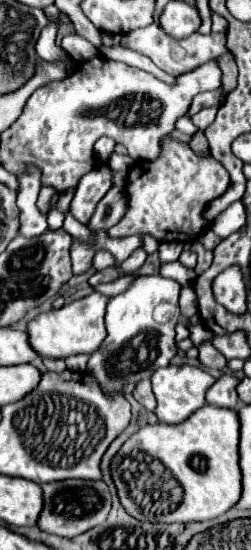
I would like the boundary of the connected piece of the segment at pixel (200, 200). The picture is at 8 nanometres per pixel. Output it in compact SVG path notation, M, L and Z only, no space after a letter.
M165 138L163 154L159 160L137 162L135 168L129 172L129 178L127 178L129 210L113 228L107 230L107 236L121 238L121 236L133 236L133 234L149 234L149 236L155 236L155 240L159 240L159 242L173 242L173 240L191 242L209 228L211 222L203 216L203 212L207 210L207 206L213 200L223 196L227 192L227 188L229 188L229 174L221 162L217 162L211 156L209 158L197 156L195 152L191 152L191 148L187 144L181 144L173 138Z

